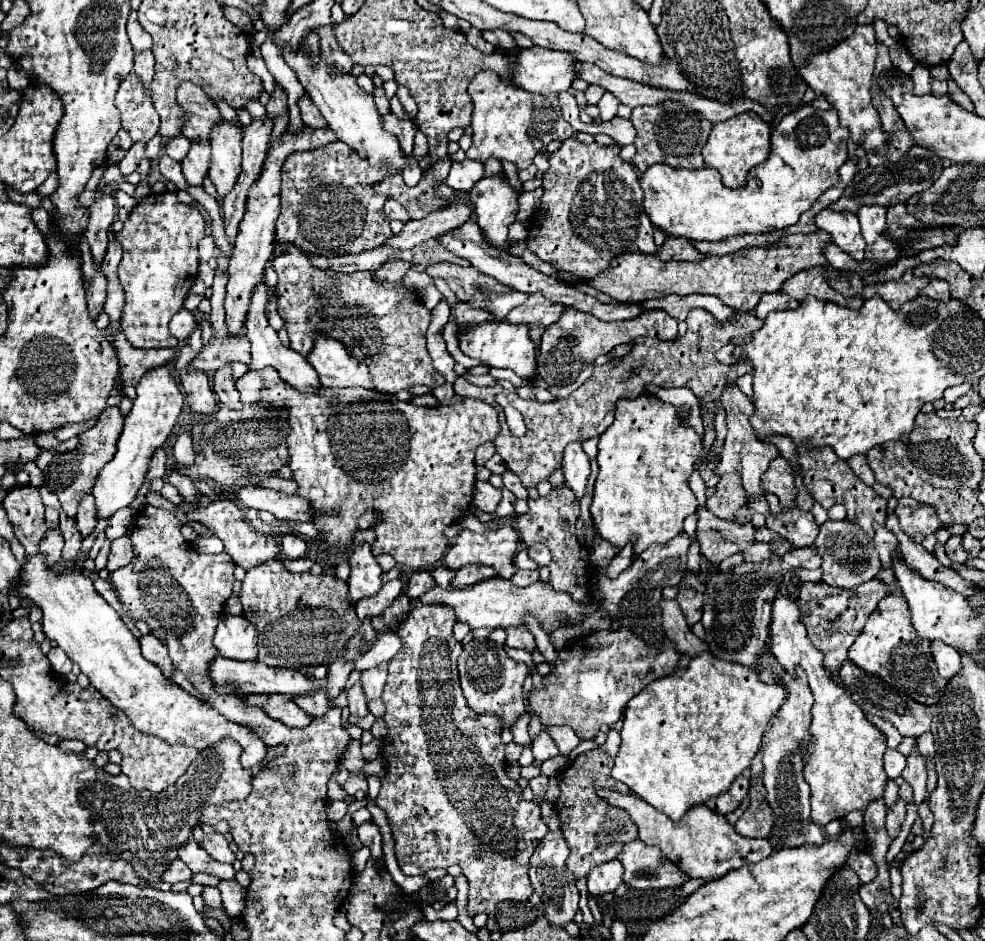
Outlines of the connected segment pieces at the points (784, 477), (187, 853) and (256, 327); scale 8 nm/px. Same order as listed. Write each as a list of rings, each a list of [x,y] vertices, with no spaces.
[[[778,457],[770,463],[770,469],[762,477],[762,487],[764,487],[764,491],[774,493],[780,499],[784,509],[794,505],[794,497],[796,497],[794,475],[792,475],[792,469],[786,463],[786,459]]]
[[[190,839],[186,845],[178,849],[178,857],[192,869],[192,873],[208,873],[222,879],[234,879],[236,871],[232,865],[224,865],[220,861],[214,861],[194,839]]]
[[[262,283],[260,287],[256,287],[254,295],[252,295],[252,305],[248,309],[248,317],[246,317],[246,329],[248,329],[248,339],[252,343],[252,351],[250,351],[250,357],[252,361],[248,363],[248,369],[264,369],[264,367],[274,367],[280,371],[282,379],[286,379],[292,387],[296,387],[298,391],[314,391],[320,387],[320,381],[318,381],[318,373],[314,371],[314,367],[302,357],[298,355],[296,351],[292,349],[286,349],[282,345],[282,341],[278,339],[278,333],[268,325],[268,319],[266,319],[266,283]]]

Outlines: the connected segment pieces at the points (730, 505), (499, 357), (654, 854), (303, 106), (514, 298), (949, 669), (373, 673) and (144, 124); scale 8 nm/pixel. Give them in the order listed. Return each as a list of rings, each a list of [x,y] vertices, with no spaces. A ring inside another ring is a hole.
[[[732,473],[720,479],[714,497],[706,501],[706,509],[718,519],[732,521],[738,517],[745,519],[746,524],[751,521],[753,511],[744,503],[746,503],[746,495],[744,489],[740,487],[740,475]]]
[[[490,321],[472,327],[470,331],[462,331],[458,335],[460,349],[464,355],[482,361],[488,367],[510,369],[522,379],[532,379],[536,375],[536,347],[530,339],[530,331],[526,325],[510,325],[506,321]]]
[[[640,839],[626,843],[618,859],[624,865],[624,883],[638,891],[676,889],[688,879],[666,857],[662,861],[658,847],[648,847]]]
[[[304,95],[300,101],[300,113],[302,113],[302,121],[306,127],[314,127],[314,129],[322,129],[322,127],[328,127],[326,119],[320,115],[320,111],[314,107],[312,99],[308,95]]]
[[[442,261],[428,265],[426,273],[430,277],[444,279],[460,301],[472,301],[474,307],[482,307],[498,315],[496,319],[504,319],[510,309],[522,305],[528,297],[526,293],[514,291],[514,287],[506,287],[498,283],[490,275],[482,275],[480,271],[474,271],[474,267],[460,267]]]
[[[934,641],[932,643],[932,657],[938,667],[938,673],[944,679],[952,679],[954,675],[960,675],[962,661],[960,661],[960,653],[954,647],[948,647],[946,643]]]
[[[386,663],[374,667],[374,669],[368,669],[368,671],[362,671],[362,689],[364,689],[364,695],[366,695],[366,701],[372,701],[372,699],[380,699],[382,695],[382,689],[384,689],[384,683],[386,683]]]
[[[132,71],[118,87],[116,107],[122,113],[122,127],[130,133],[132,141],[150,141],[160,127],[158,113],[152,107],[148,95],[144,95],[142,83]]]

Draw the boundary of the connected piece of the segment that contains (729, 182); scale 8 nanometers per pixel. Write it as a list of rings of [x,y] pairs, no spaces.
[[[740,113],[712,127],[706,145],[702,147],[702,157],[706,167],[712,167],[722,175],[722,183],[726,187],[738,189],[746,185],[746,175],[750,173],[750,169],[766,161],[768,139],[770,139],[770,125],[766,121],[762,121],[756,113]]]

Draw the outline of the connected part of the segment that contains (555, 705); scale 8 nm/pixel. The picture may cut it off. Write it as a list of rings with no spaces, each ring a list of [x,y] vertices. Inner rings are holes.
[[[630,629],[598,631],[592,635],[584,635],[572,643],[568,643],[562,651],[558,651],[558,657],[560,659],[556,663],[556,671],[552,671],[550,675],[544,677],[544,687],[530,691],[530,709],[532,709],[532,713],[536,713],[540,717],[544,727],[568,725],[576,731],[576,735],[580,739],[594,739],[594,735],[604,725],[612,727],[622,717],[626,703],[652,681],[662,679],[662,675],[670,675],[676,669],[676,663],[680,659],[680,655],[672,647],[672,643],[666,643],[662,649],[650,649]]]

